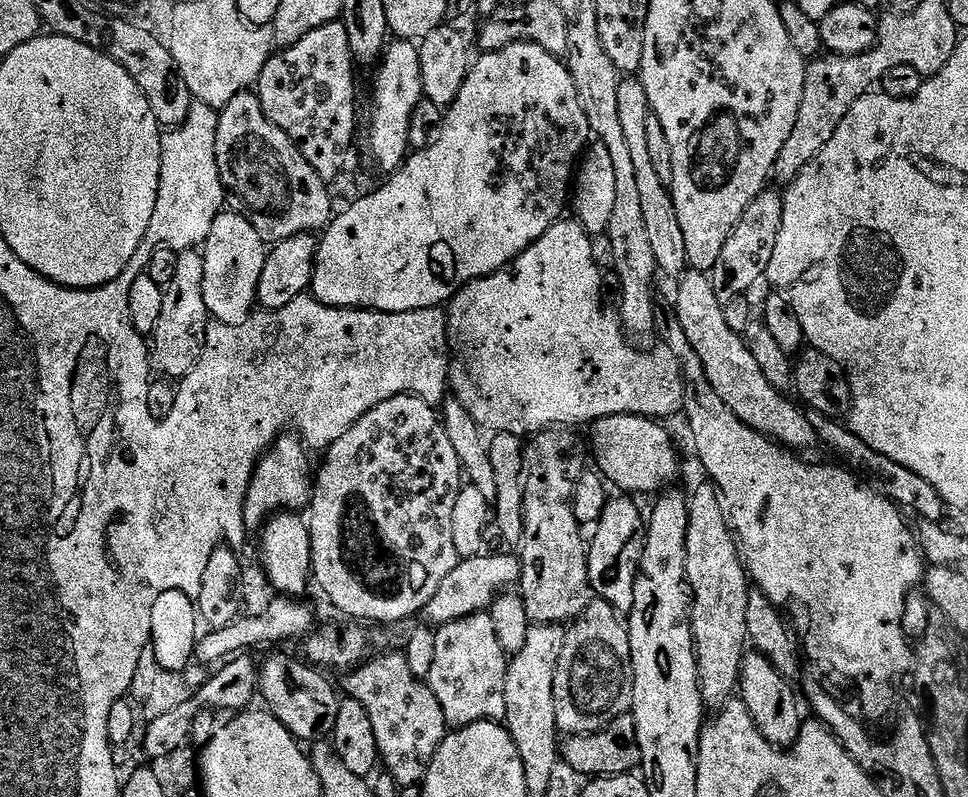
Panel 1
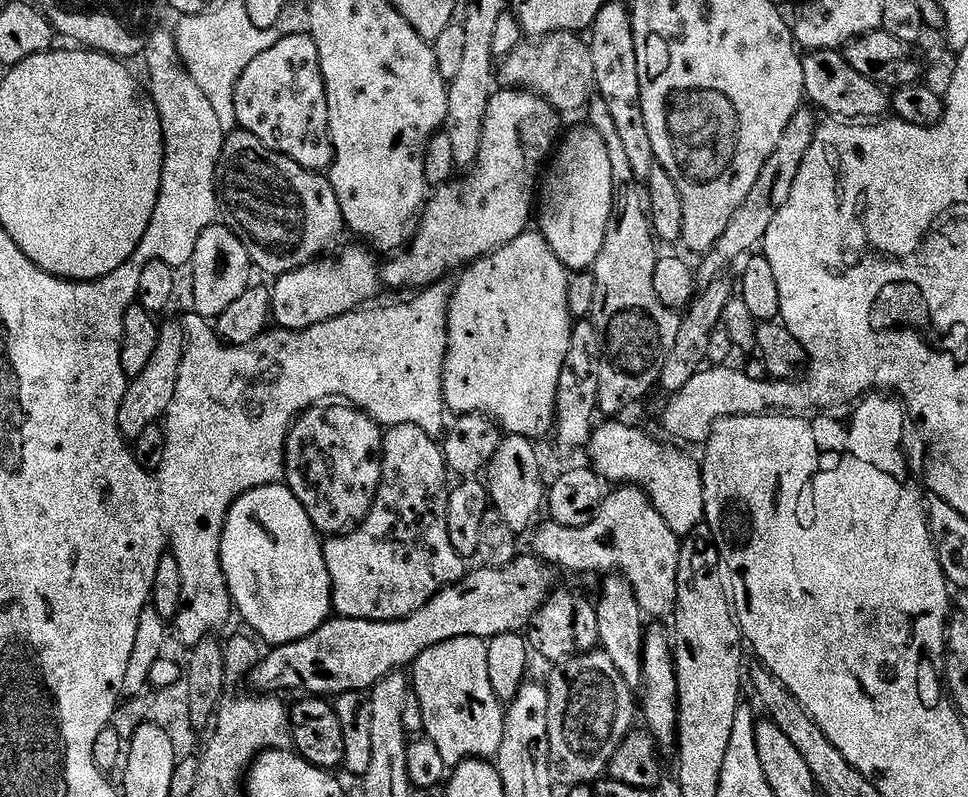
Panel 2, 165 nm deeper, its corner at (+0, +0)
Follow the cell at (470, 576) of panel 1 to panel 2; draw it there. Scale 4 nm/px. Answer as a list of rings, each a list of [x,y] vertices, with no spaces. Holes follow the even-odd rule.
[[[517,555],[516,560],[504,568],[476,566],[473,572],[472,569],[465,571],[459,582],[446,586],[434,594],[426,606],[414,610],[414,614],[401,620],[359,620],[345,616],[329,618],[323,626],[314,630],[314,634],[293,644],[275,645],[269,651],[272,653],[269,656],[267,653],[251,671],[250,681],[256,687],[253,689],[260,694],[284,694],[284,691],[292,692],[295,688],[301,688],[304,691],[301,693],[321,698],[335,698],[344,692],[367,693],[382,678],[394,671],[407,669],[421,654],[430,650],[430,646],[467,636],[478,636],[487,642],[498,634],[523,633],[554,591],[553,569],[535,555],[527,555]]]

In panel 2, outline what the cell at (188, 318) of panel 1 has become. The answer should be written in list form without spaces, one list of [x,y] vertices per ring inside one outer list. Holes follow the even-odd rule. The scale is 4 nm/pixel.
[[[179,322],[164,323],[159,327],[159,342],[151,355],[150,362],[142,374],[133,377],[128,390],[123,396],[122,406],[119,410],[119,428],[121,435],[135,440],[145,430],[146,426],[157,423],[165,417],[166,412],[174,398],[174,392],[179,381],[179,370],[186,349],[186,335],[184,327]]]

